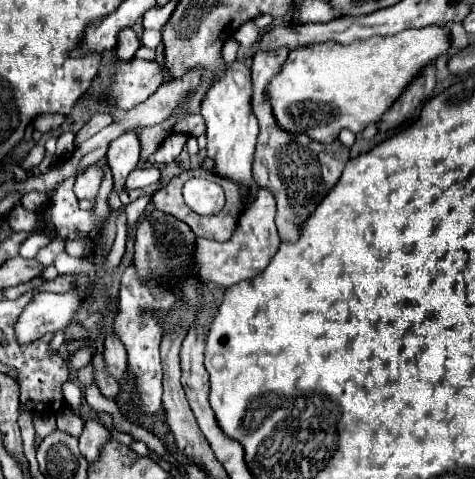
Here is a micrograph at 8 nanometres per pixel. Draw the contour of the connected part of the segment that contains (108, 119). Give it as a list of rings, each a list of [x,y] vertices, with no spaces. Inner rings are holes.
[[[102,111],[102,113],[96,113],[96,115],[92,115],[92,119],[76,133],[76,143],[82,143],[82,141],[86,141],[88,137],[92,137],[92,135],[96,135],[100,129],[104,129],[104,127],[108,127],[112,123],[112,115],[110,113],[106,113],[106,111]]]

